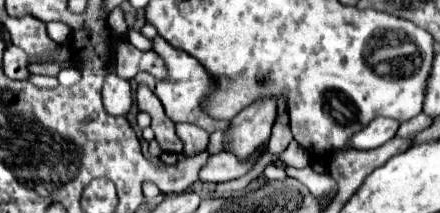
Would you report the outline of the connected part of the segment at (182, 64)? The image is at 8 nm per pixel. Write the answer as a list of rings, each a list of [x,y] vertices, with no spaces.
[[[155,36],[155,40],[153,40],[153,50],[155,52],[159,52],[159,56],[165,60],[165,64],[167,64],[167,68],[169,68],[169,74],[167,74],[167,78],[165,80],[155,80],[153,76],[149,76],[149,74],[139,74],[137,78],[135,78],[135,82],[137,84],[145,84],[145,86],[149,86],[153,92],[155,92],[155,96],[161,100],[161,104],[165,106],[165,112],[167,112],[167,116],[173,120],[173,122],[191,122],[191,124],[197,124],[197,126],[201,126],[201,128],[205,128],[207,132],[213,132],[213,130],[217,130],[217,128],[227,128],[229,126],[229,122],[215,122],[211,116],[207,116],[203,110],[201,110],[201,106],[199,106],[199,100],[201,100],[201,96],[205,96],[209,90],[211,90],[211,76],[205,72],[205,68],[193,58],[193,56],[189,56],[187,52],[183,52],[183,50],[179,50],[179,48],[173,48],[167,40],[163,40],[161,36]]]

